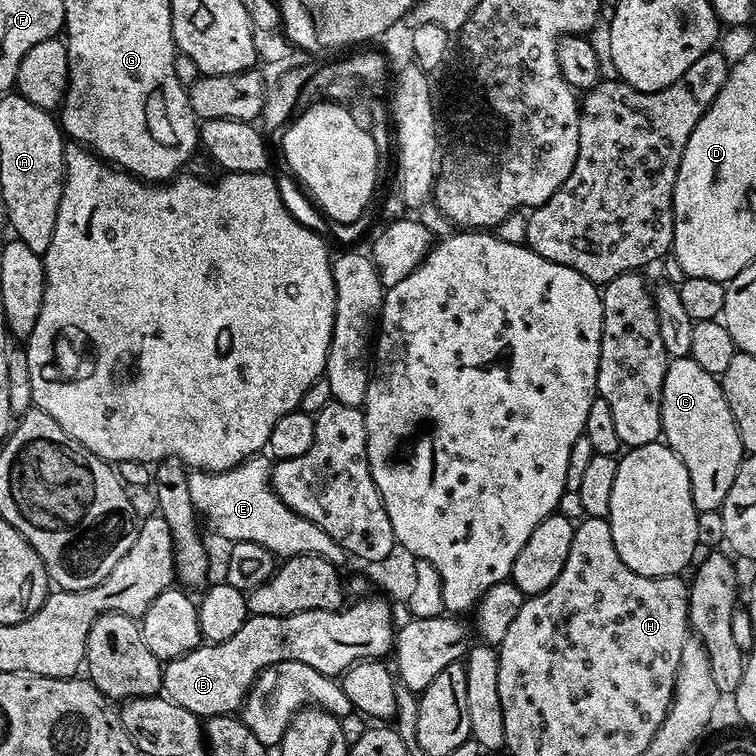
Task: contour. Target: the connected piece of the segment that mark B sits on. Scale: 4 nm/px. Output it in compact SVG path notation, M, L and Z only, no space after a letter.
M376 596L370 597L369 600L366 599L357 599L357 604L349 603L334 612L330 610L302 610L289 616L249 615L248 619L244 621L244 625L234 634L230 634L230 638L219 642L201 643L199 648L167 661L163 665L163 695L201 718L226 716L239 713L243 709L244 699L248 697L248 692L252 689L252 684L258 678L258 674L263 668L268 668L272 664L277 664L283 660L306 662L306 666L314 666L314 670L318 670L318 674L340 678L360 660L387 657L387 652L389 655L394 648L393 605L387 599L381 598L382 600L379 600Z

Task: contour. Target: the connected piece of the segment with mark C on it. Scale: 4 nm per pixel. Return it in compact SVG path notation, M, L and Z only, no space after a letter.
M691 356L669 359L666 382L662 382L662 440L678 454L690 474L696 511L719 510L746 453L719 379L706 374Z

